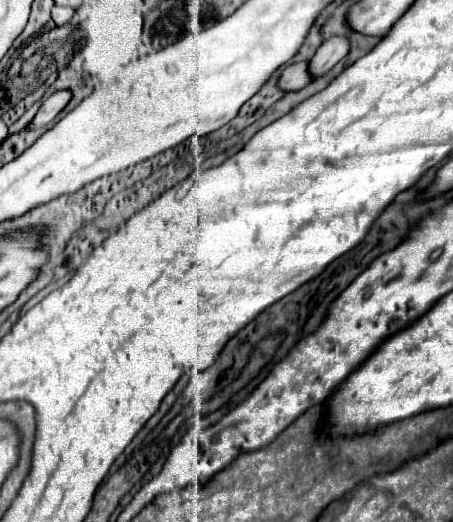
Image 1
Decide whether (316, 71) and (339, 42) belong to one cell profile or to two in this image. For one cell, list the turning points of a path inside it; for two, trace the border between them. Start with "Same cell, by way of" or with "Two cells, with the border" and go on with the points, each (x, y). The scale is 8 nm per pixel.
Same cell, by way of (327, 53)

